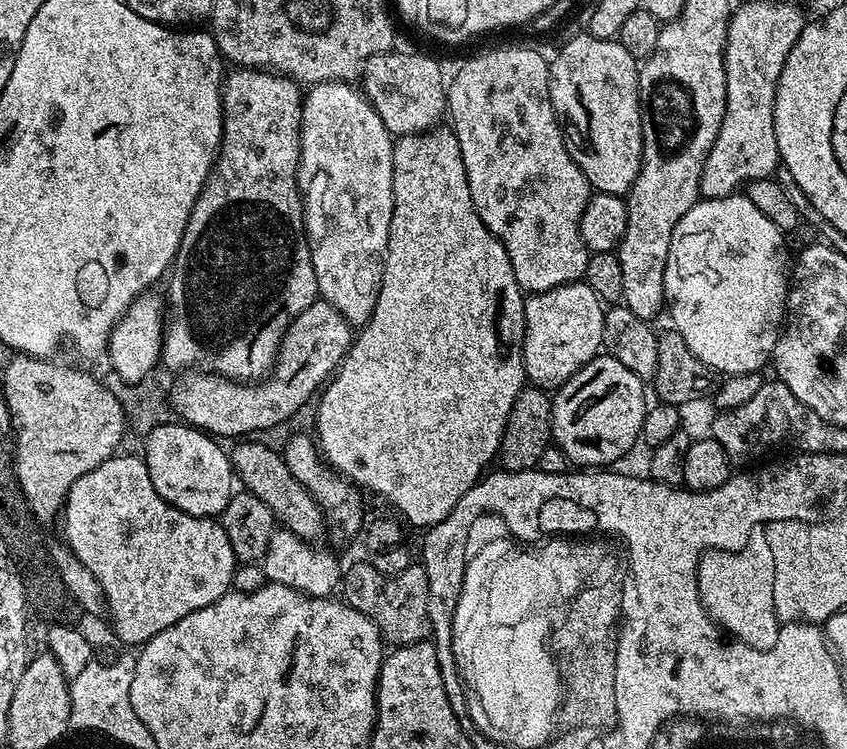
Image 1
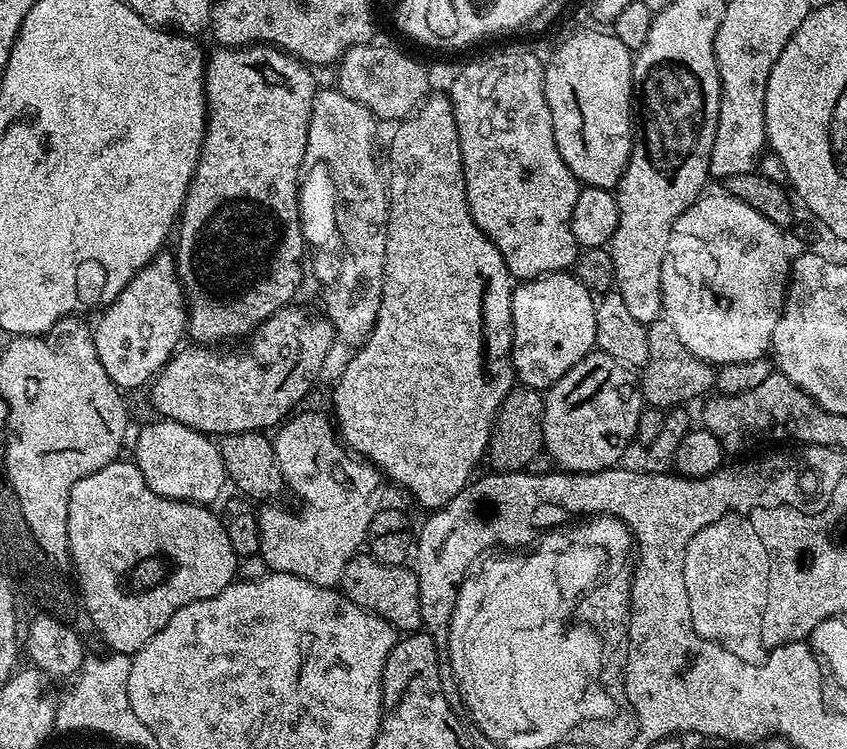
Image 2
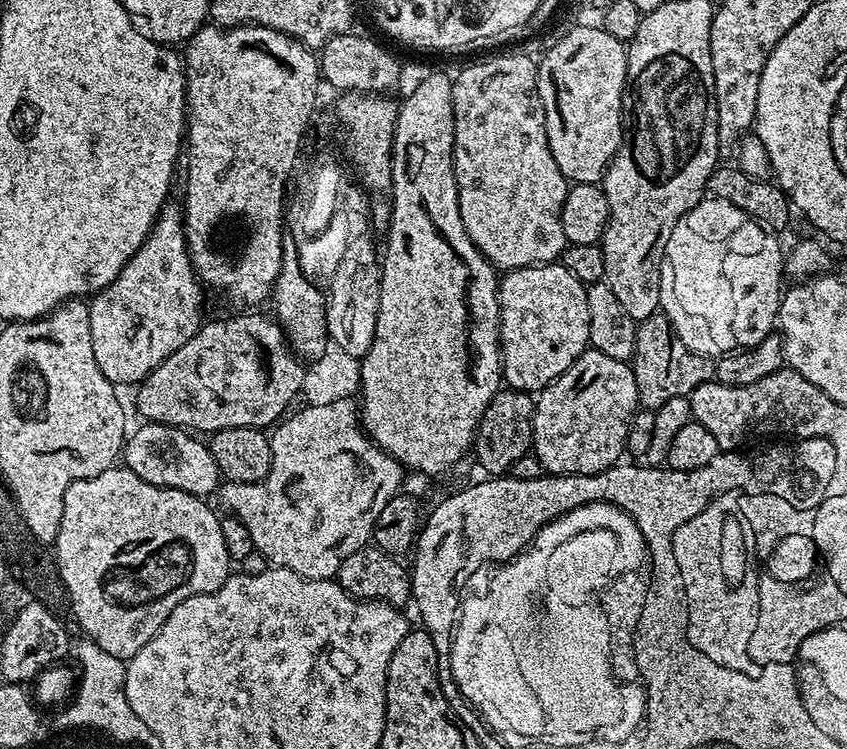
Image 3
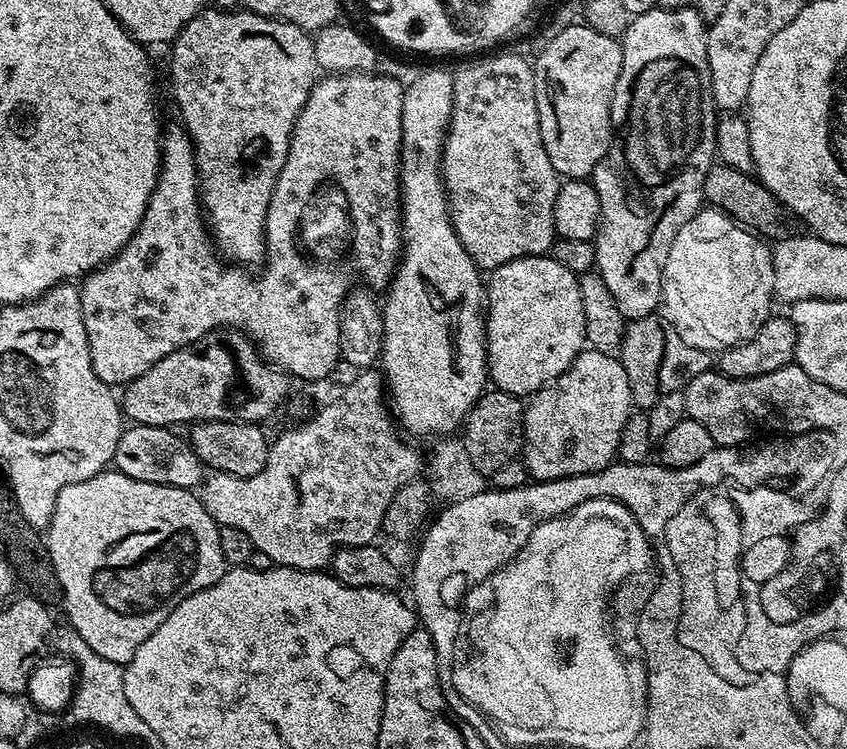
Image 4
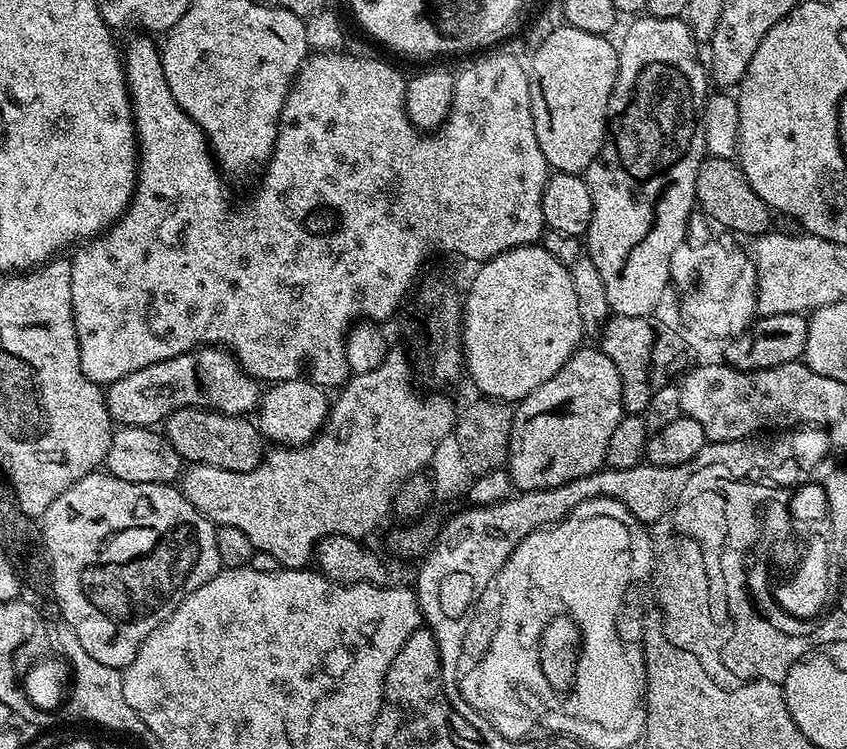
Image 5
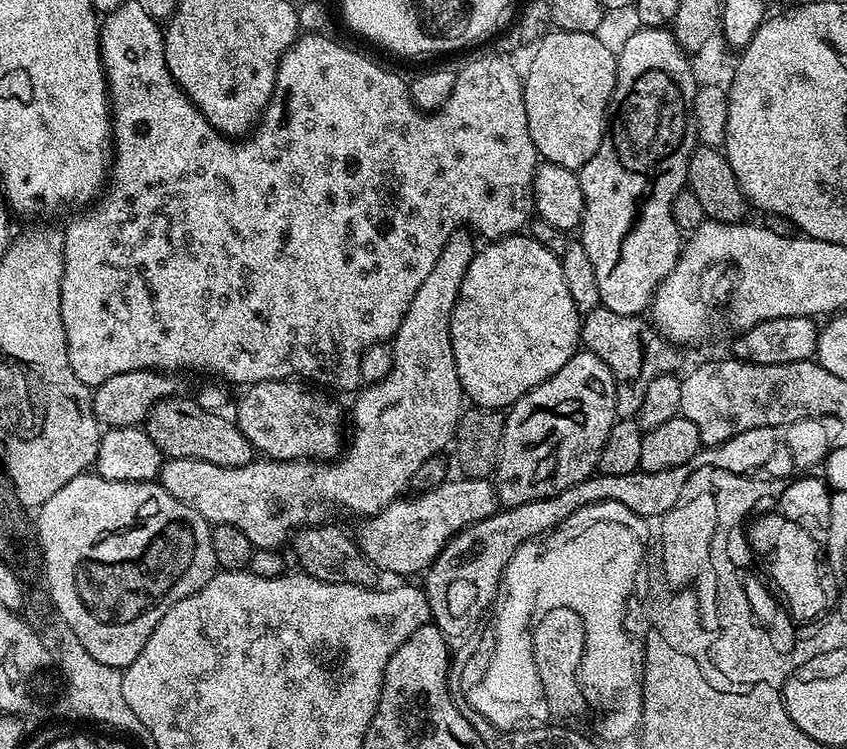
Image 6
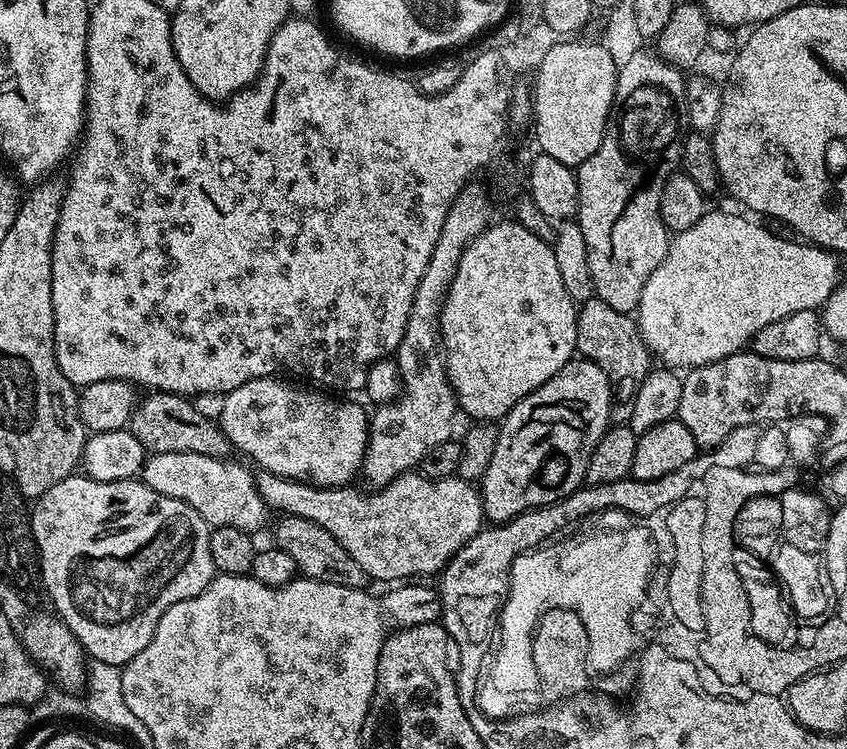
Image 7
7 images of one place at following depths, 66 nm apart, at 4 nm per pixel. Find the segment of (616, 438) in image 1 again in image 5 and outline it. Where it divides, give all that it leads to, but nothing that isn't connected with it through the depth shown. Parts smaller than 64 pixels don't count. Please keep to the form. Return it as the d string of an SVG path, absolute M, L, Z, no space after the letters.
M599 347L577 348L550 382L542 382L515 405L506 463L513 489L517 493L550 490L601 471L606 446L624 415L618 366Z

